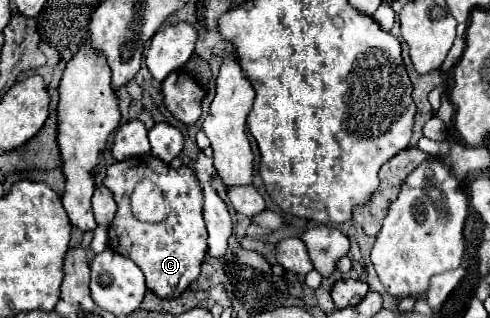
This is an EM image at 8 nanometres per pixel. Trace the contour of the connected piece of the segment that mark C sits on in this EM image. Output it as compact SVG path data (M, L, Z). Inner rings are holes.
M138 156L114 162L106 170L104 186L112 190L118 204L118 212L108 230L108 248L134 260L146 276L148 290L152 290L156 296L178 298L198 278L200 264L206 256L208 232L202 216L204 196L194 178L194 170L190 166L174 170L166 162L160 162L156 156ZM142 178L152 178L152 182L160 186L164 198L170 204L168 218L158 224L136 220L130 210L130 194L134 192L136 182Z

